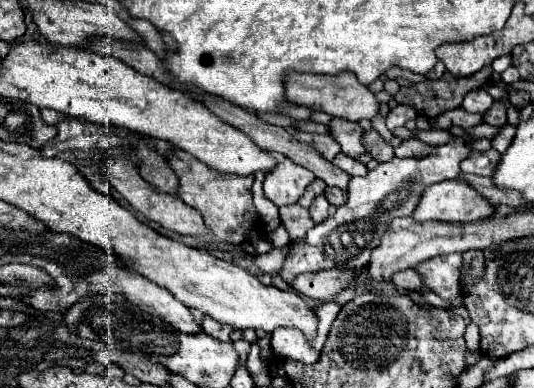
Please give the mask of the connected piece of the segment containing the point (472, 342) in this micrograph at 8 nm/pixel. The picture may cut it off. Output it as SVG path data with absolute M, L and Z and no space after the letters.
M470 323L466 327L464 339L466 339L466 347L468 349L478 349L478 345L480 345L480 333L478 333L478 325L476 323Z

